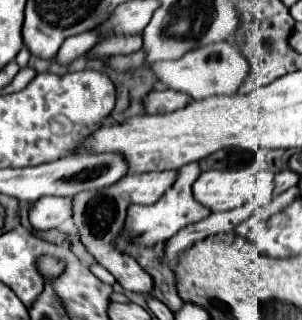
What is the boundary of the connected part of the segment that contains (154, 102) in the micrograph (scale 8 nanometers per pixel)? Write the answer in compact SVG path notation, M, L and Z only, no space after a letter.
M167 89L167 91L151 91L145 97L145 105L147 105L147 113L169 113L169 111L177 111L183 109L187 105L187 97L185 93Z

